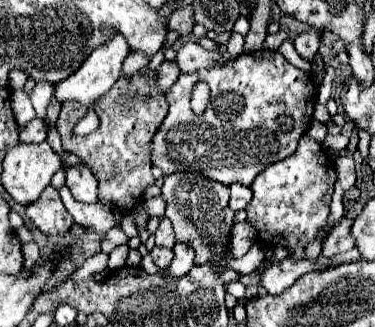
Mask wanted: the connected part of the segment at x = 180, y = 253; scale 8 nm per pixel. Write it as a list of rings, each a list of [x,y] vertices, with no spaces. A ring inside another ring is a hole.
[[[177,242],[173,250],[175,250],[175,258],[173,258],[171,266],[165,272],[179,278],[179,276],[185,276],[193,268],[193,264],[195,264],[195,252],[191,250],[189,244],[181,244],[181,242]]]

